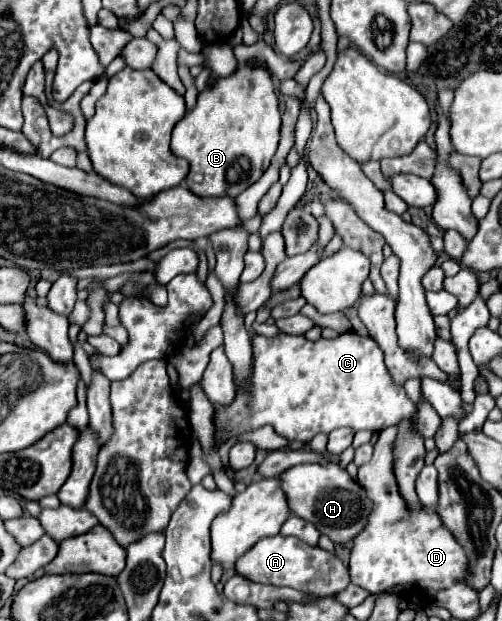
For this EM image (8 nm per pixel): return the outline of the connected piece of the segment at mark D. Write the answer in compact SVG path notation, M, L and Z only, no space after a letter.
M395 426L385 428L379 434L379 440L375 444L375 452L369 464L363 464L359 468L359 482L367 488L367 494L375 502L375 512L371 512L371 520L367 522L367 528L359 534L359 538L353 540L353 550L349 558L351 568L351 582L359 584L371 594L379 594L393 586L411 586L409 592L415 592L421 600L427 600L427 588L447 588L447 584L453 584L455 580L463 580L463 548L459 548L459 542L447 532L447 528L441 524L439 516L435 512L415 512L415 516L407 516L407 504L403 504L403 498L399 496L399 488L395 484L393 476L393 442L397 438Z

